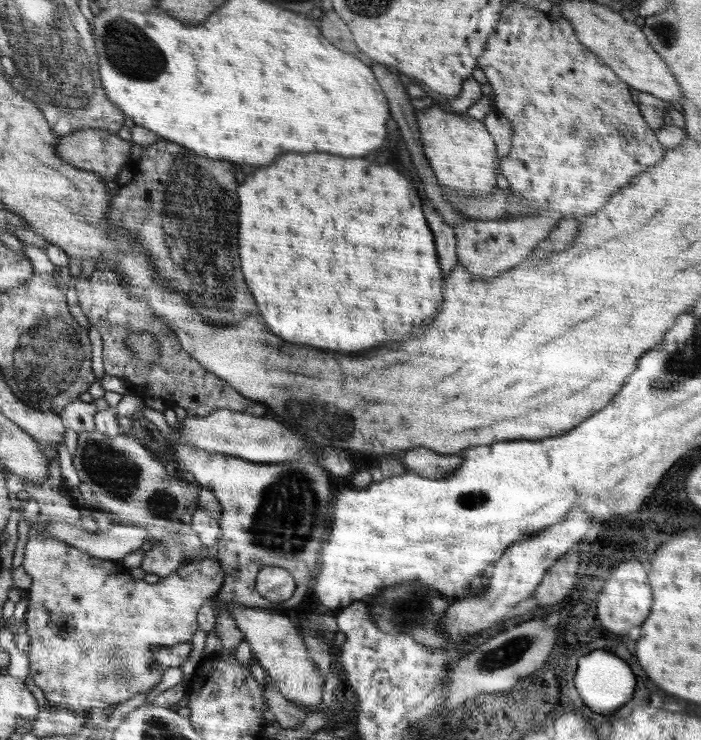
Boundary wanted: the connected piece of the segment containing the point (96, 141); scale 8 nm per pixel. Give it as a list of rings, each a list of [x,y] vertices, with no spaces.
[[[98,129],[80,130],[62,138],[58,138],[58,154],[72,166],[95,172],[105,181],[112,181],[119,174],[121,168],[128,164],[133,143],[122,140],[117,134]]]

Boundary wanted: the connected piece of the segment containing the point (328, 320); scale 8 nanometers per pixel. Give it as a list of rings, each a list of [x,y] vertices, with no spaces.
[[[284,154],[274,164],[256,170],[252,176],[246,178],[246,182],[238,188],[238,200],[240,200],[240,268],[244,272],[246,284],[250,286],[252,296],[258,302],[260,316],[268,324],[268,328],[290,342],[302,342],[316,348],[328,348],[328,350],[342,350],[342,352],[360,352],[360,350],[372,350],[386,342],[398,342],[398,340],[410,340],[424,332],[426,324],[434,320],[438,314],[438,308],[442,304],[442,272],[436,258],[434,248],[434,236],[428,228],[428,222],[424,220],[420,198],[416,194],[416,188],[412,182],[402,176],[392,166],[378,166],[368,164],[364,158],[340,158],[330,154]]]

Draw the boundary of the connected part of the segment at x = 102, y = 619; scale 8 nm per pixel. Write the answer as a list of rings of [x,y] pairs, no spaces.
[[[36,519],[29,520],[29,524],[34,524],[28,532],[28,542],[24,548],[24,558],[22,566],[24,566],[28,576],[32,579],[30,588],[27,590],[27,616],[26,628],[30,636],[30,653],[29,658],[29,674],[34,678],[36,686],[44,693],[47,704],[52,707],[69,708],[72,711],[88,718],[92,708],[106,708],[114,704],[120,704],[137,695],[138,692],[146,692],[153,690],[160,682],[163,671],[161,664],[158,664],[153,658],[153,650],[160,647],[168,647],[170,644],[189,642],[192,640],[194,633],[198,630],[197,614],[198,610],[206,604],[213,594],[217,594],[224,582],[225,572],[222,570],[217,556],[208,558],[192,558],[191,562],[182,564],[172,574],[161,577],[156,583],[146,583],[144,579],[134,579],[130,570],[124,568],[117,559],[102,559],[91,556],[80,549],[76,549],[72,545],[60,541],[56,537],[50,537],[46,533],[44,523]]]

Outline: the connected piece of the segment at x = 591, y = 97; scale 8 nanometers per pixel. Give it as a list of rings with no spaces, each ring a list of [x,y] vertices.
[[[512,1],[504,6],[502,16],[500,16],[500,24],[494,28],[494,32],[489,34],[485,48],[486,52],[482,52],[482,58],[478,58],[477,68],[484,71],[487,82],[491,84],[492,90],[494,90],[494,110],[510,120],[512,131],[514,131],[510,152],[507,157],[502,158],[499,170],[502,176],[507,178],[511,191],[519,196],[519,207],[522,214],[532,216],[532,214],[552,212],[553,214],[572,216],[576,219],[594,214],[606,204],[606,201],[615,192],[632,183],[641,172],[658,164],[663,159],[666,149],[654,136],[653,129],[649,128],[644,122],[639,106],[632,99],[629,84],[619,79],[610,67],[602,63],[598,56],[595,56],[588,50],[588,47],[582,44],[568,20],[564,20],[564,18],[550,19],[545,13],[534,10],[530,6],[524,6],[522,2]]]

